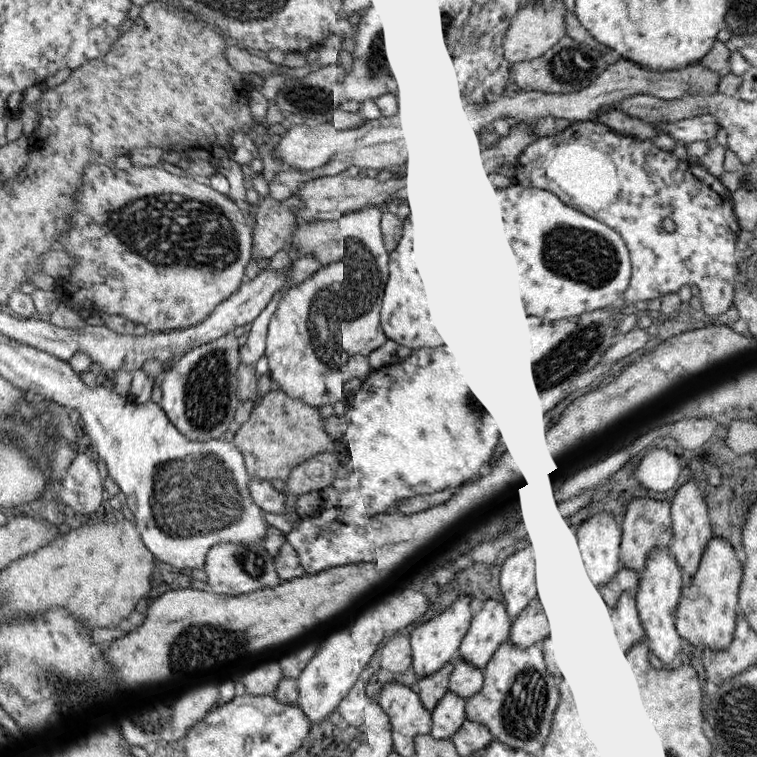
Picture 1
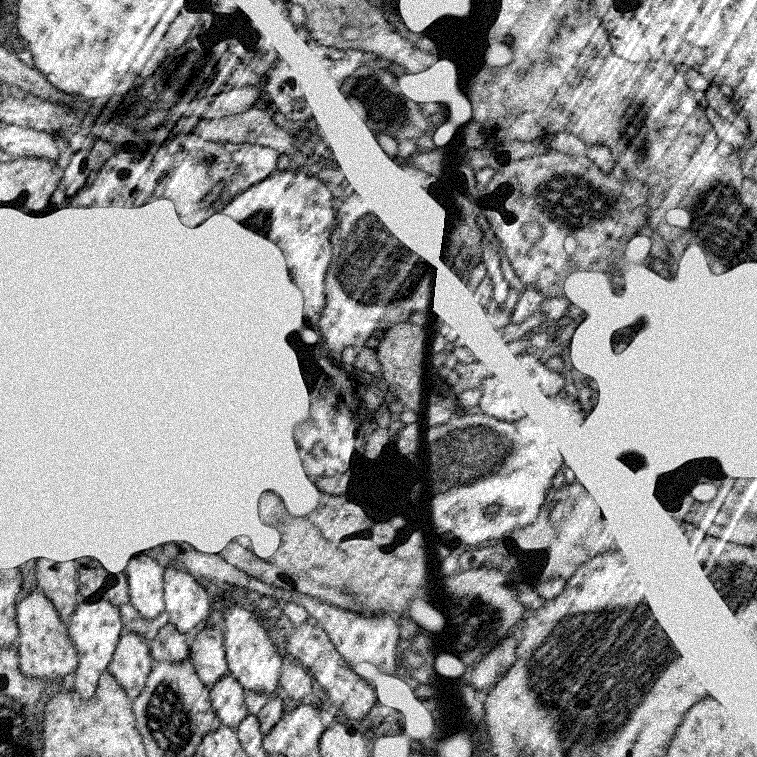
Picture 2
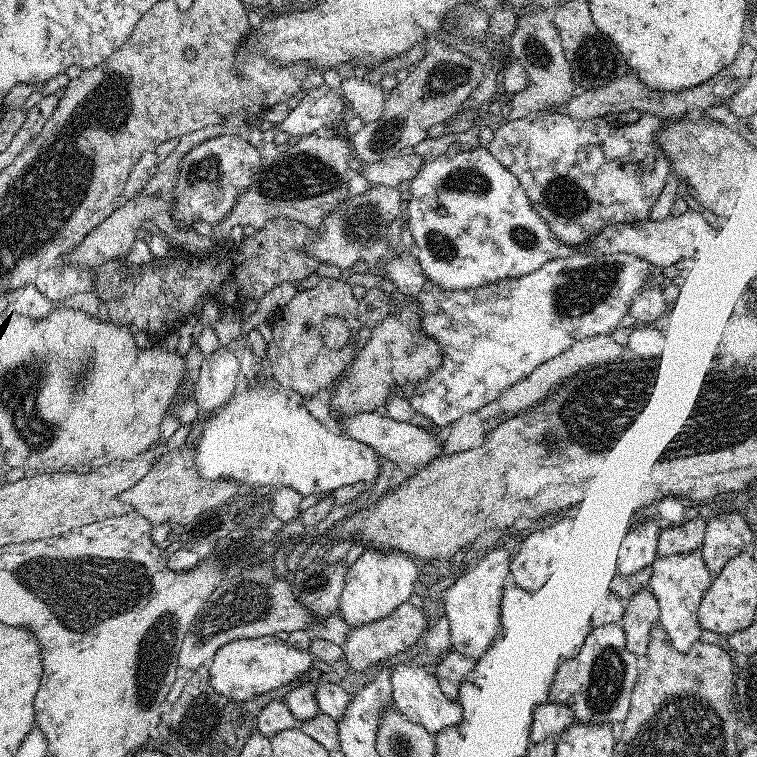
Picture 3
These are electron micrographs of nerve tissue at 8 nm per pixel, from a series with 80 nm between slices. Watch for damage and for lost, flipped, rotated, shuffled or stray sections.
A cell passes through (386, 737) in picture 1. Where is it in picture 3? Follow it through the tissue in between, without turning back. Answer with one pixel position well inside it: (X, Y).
(356, 734)

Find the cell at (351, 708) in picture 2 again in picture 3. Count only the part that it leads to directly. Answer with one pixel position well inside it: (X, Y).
(369, 643)

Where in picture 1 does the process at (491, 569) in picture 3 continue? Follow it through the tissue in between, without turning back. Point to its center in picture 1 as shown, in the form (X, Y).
(433, 643)

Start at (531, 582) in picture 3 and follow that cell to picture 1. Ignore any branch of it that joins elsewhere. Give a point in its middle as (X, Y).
(517, 573)

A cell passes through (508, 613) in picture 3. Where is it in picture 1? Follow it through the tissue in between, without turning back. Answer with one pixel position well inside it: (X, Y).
(490, 627)

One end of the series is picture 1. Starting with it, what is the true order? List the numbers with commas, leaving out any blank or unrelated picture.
1, 2, 3

